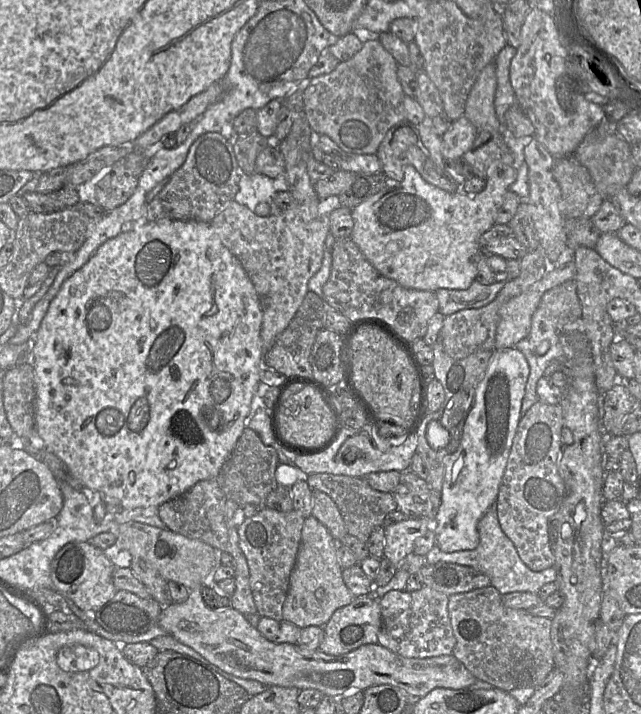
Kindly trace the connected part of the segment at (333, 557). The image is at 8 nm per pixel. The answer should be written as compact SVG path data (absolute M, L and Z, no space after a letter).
M313 515L306 517L301 532L296 563L290 575L289 589L283 604L283 620L291 622L301 629L308 626L324 627L337 609L351 603L355 596L347 588L343 580L343 568L339 564L336 549L337 540L333 538L327 527Z

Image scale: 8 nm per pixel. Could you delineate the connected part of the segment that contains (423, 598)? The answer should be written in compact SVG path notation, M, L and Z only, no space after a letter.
M424 585L416 591L392 590L380 600L382 626L378 644L407 658L451 655L456 644L448 612L448 597Z

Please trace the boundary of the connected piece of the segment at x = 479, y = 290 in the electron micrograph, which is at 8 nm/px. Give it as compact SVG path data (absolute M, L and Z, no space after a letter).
M474 280L465 290L441 288L435 291L439 302L439 312L445 317L461 310L478 309L491 303L503 289L505 282L482 285Z

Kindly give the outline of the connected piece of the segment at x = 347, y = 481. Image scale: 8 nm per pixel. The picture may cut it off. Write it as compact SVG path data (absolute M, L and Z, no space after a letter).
M314 473L308 476L307 483L312 491L321 491L331 497L340 511L348 534L364 543L367 543L375 528L383 525L385 516L398 508L391 492L373 489L364 477Z

